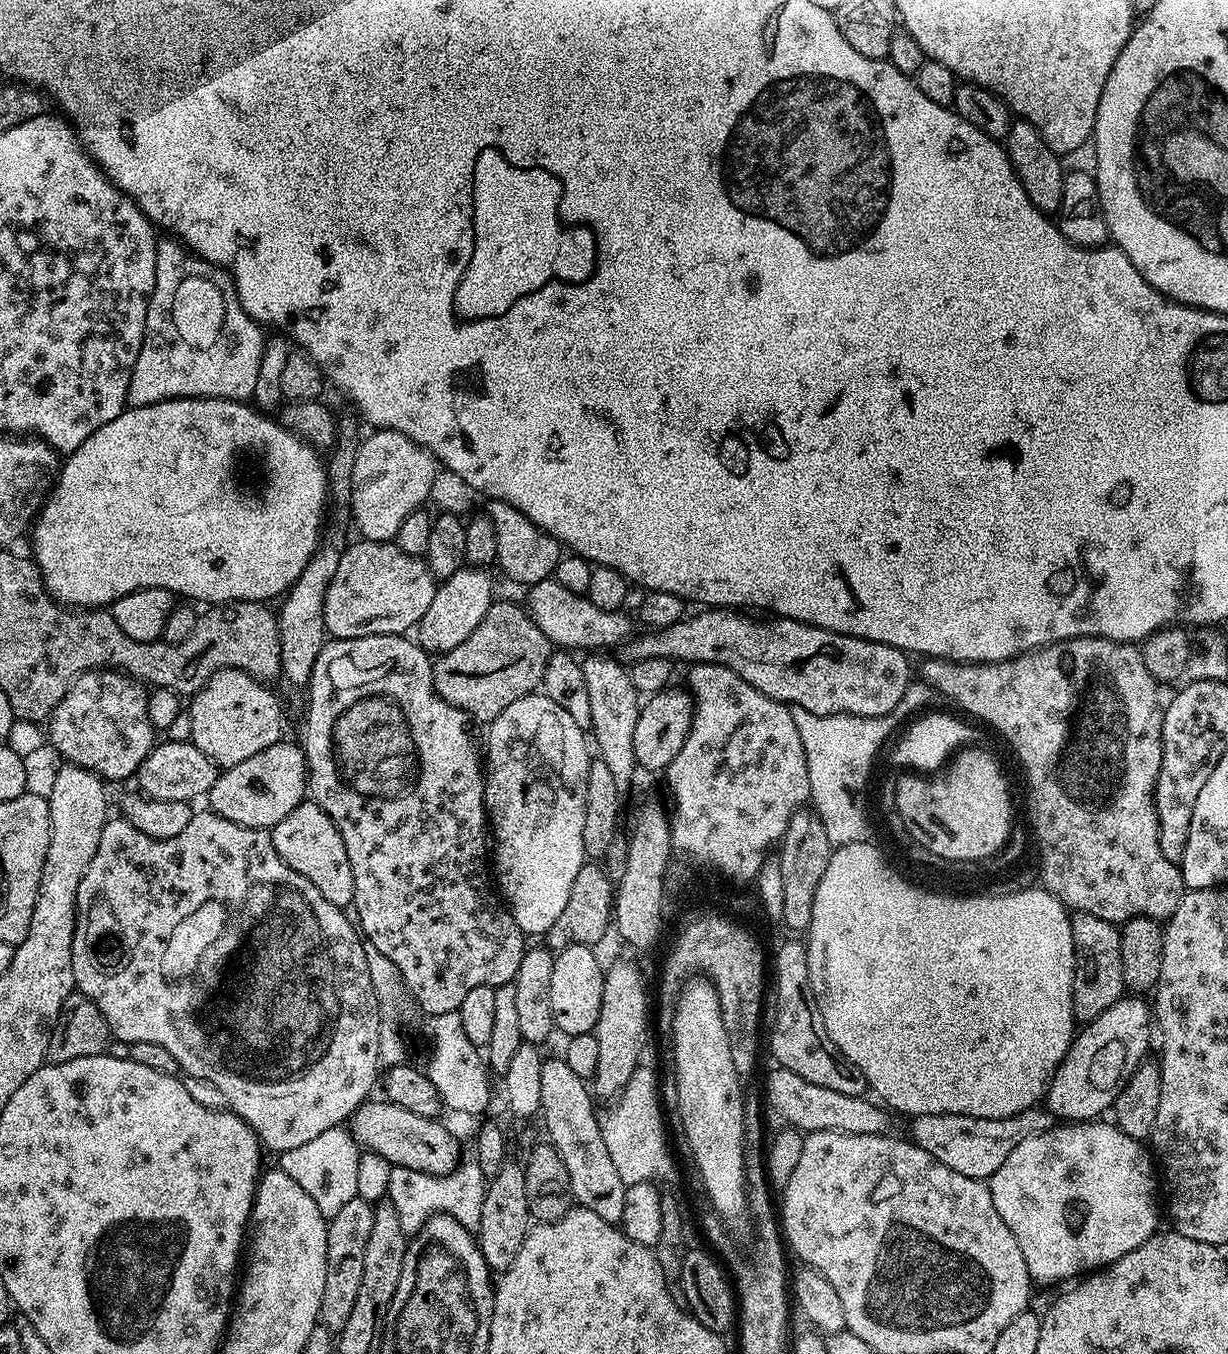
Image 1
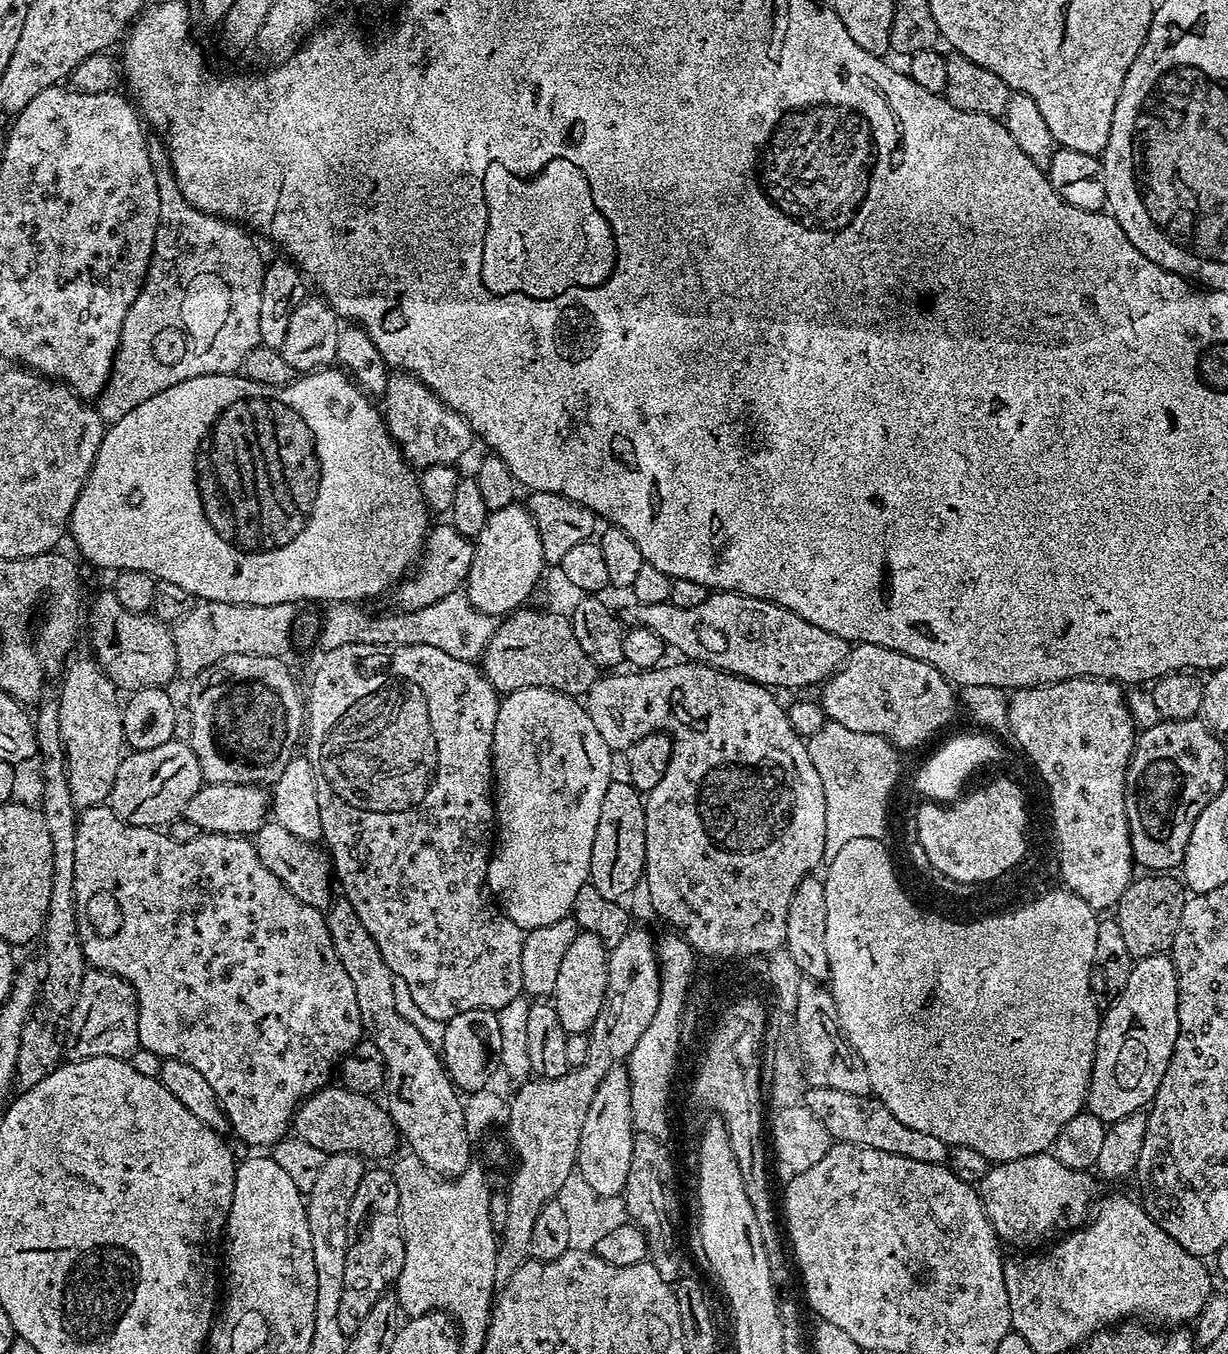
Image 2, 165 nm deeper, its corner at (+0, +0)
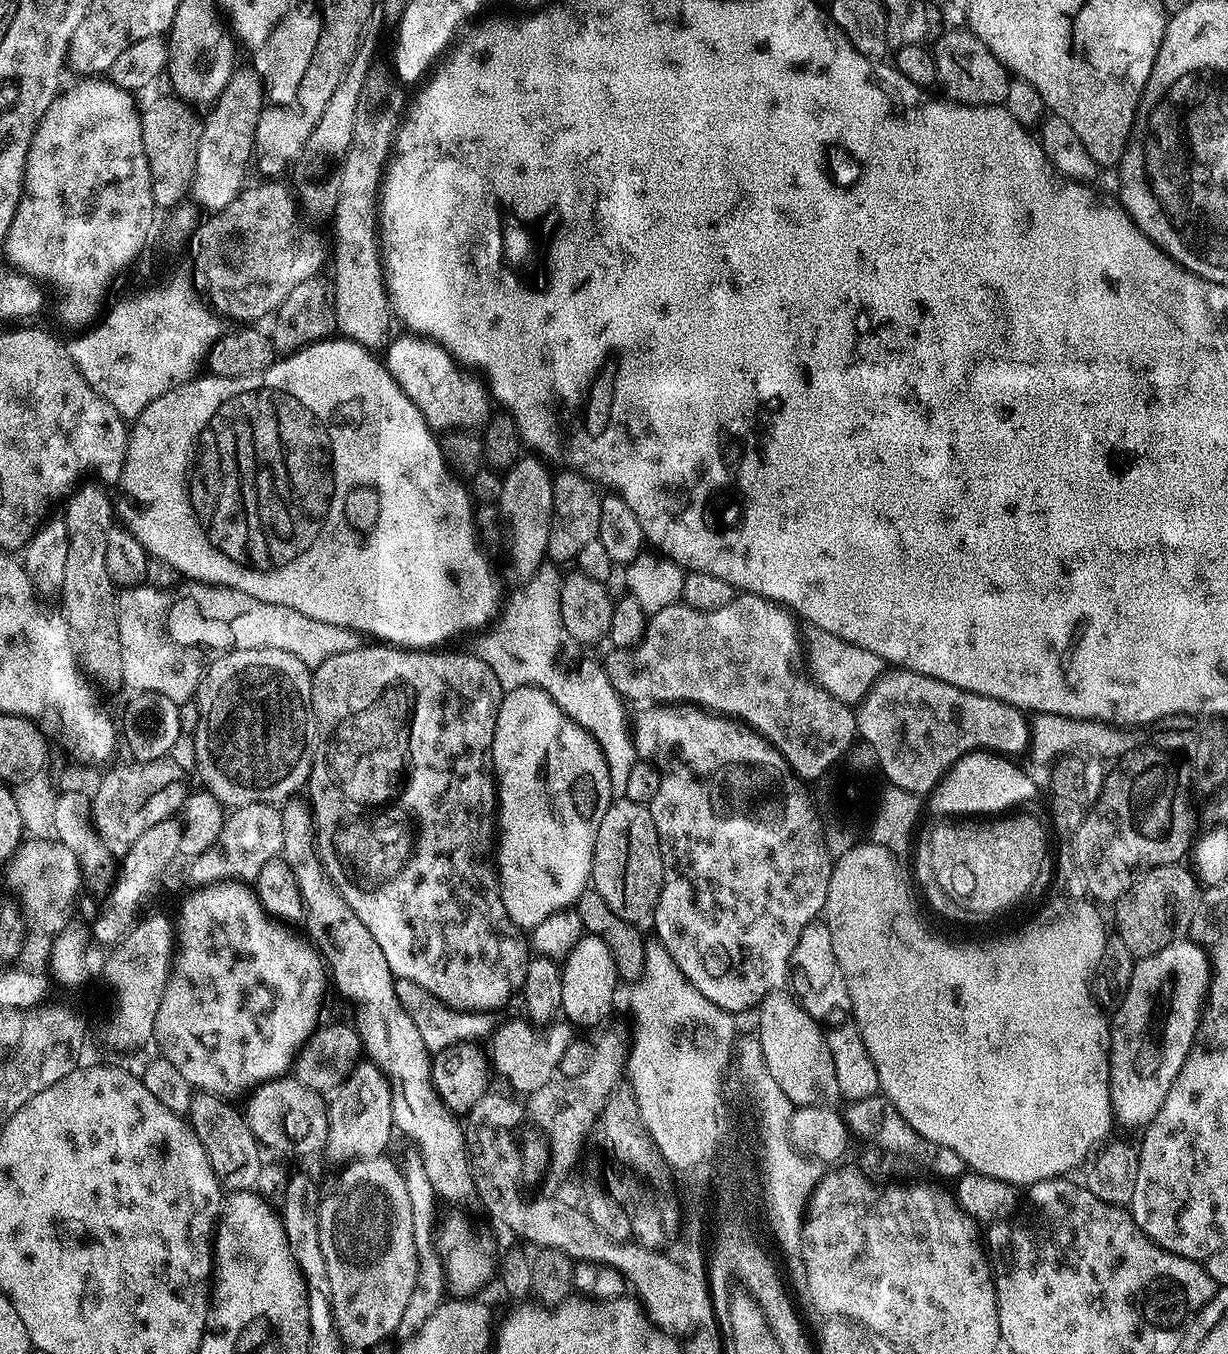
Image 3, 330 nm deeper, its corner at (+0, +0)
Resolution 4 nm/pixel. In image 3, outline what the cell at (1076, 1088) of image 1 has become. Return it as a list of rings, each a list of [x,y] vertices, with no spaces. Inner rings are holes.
[[[1175,940],[1158,954],[1136,960],[1126,998],[1110,1016],[1110,1100],[1117,1125],[1143,1130],[1162,1110],[1178,1070],[1196,1041],[1212,983],[1210,957],[1195,940]]]

